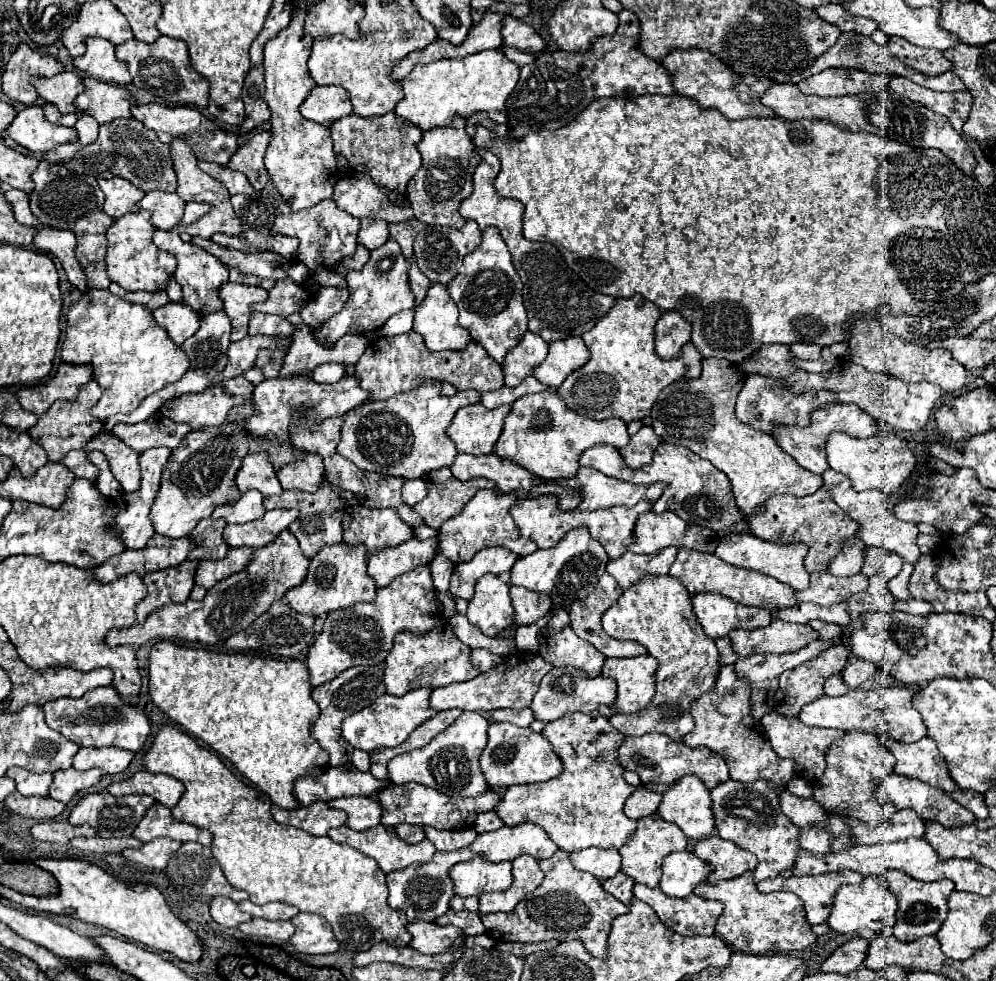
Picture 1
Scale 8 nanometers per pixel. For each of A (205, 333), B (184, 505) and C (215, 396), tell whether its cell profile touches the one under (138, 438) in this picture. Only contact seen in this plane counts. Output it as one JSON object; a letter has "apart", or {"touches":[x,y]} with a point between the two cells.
{"A":{"touches":[134,423]},"B":{"touches":[182,439]},"C":{"touches":[175,421]}}

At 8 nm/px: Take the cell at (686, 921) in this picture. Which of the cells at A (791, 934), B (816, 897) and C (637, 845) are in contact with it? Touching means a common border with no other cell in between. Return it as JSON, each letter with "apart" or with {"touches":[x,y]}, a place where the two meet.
{"A":{"touches":[715,900]},"B":"apart","C":{"touches":[646,885]}}

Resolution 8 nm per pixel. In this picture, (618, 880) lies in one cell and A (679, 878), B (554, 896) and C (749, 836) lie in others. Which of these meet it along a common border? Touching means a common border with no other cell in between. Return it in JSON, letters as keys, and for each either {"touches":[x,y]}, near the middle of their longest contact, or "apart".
{"A":"apart","B":{"touches":[612,894]},"C":"apart"}

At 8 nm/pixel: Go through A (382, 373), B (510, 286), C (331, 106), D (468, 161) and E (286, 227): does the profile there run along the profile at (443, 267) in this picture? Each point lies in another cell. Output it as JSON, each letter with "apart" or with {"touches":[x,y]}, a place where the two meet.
{"A":"apart","B":{"touches":[464,256]},"C":"apart","D":{"touches":[446,225]},"E":"apart"}

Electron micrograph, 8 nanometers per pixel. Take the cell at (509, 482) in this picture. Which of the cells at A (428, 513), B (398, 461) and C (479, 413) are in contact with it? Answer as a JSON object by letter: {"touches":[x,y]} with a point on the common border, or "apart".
{"A":{"touches":[475,477]},"B":{"touches":[453,461]},"C":{"touches":[474,454]}}

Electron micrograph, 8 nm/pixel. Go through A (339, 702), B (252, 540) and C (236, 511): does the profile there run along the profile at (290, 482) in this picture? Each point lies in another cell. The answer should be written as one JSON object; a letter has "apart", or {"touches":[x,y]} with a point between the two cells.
{"A":"apart","B":"apart","C":"apart"}

